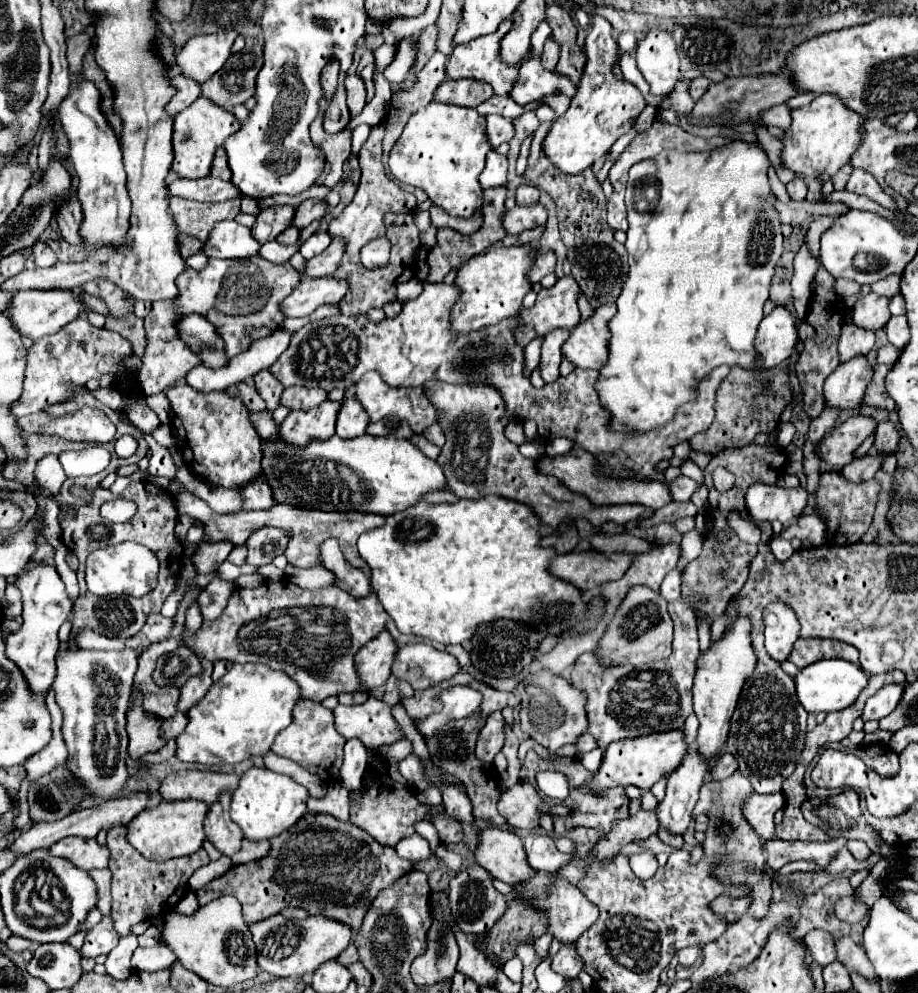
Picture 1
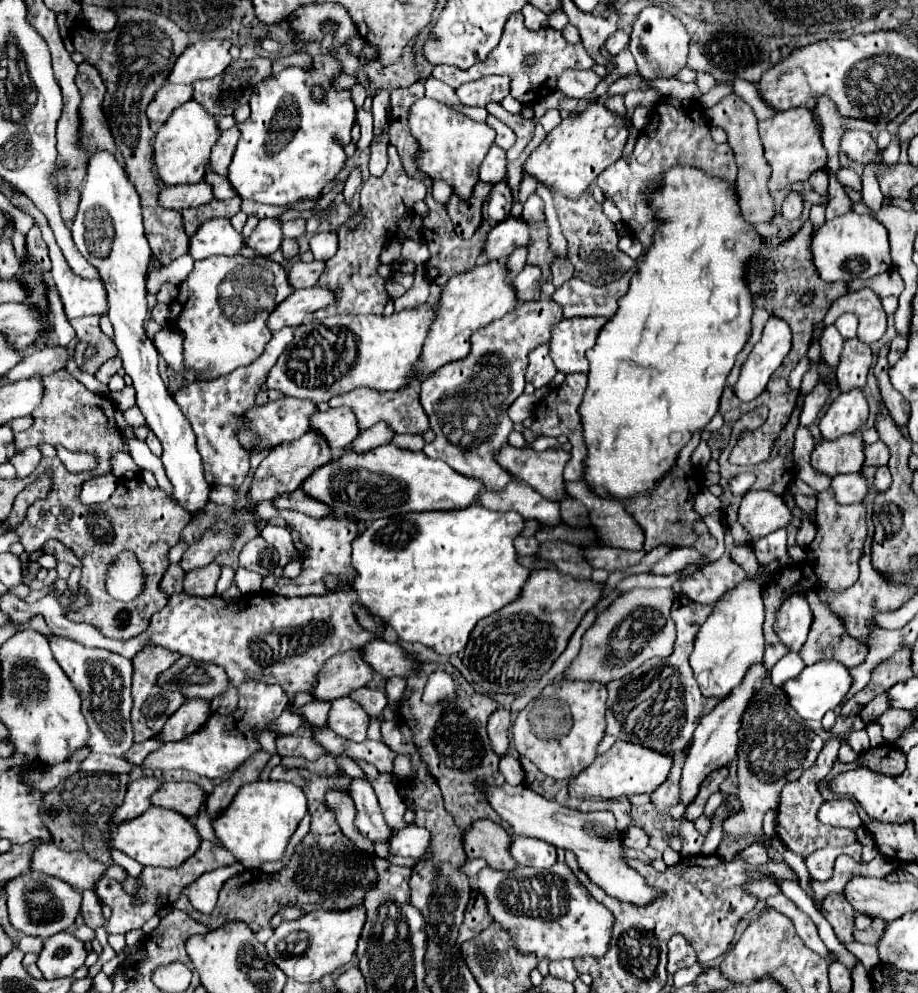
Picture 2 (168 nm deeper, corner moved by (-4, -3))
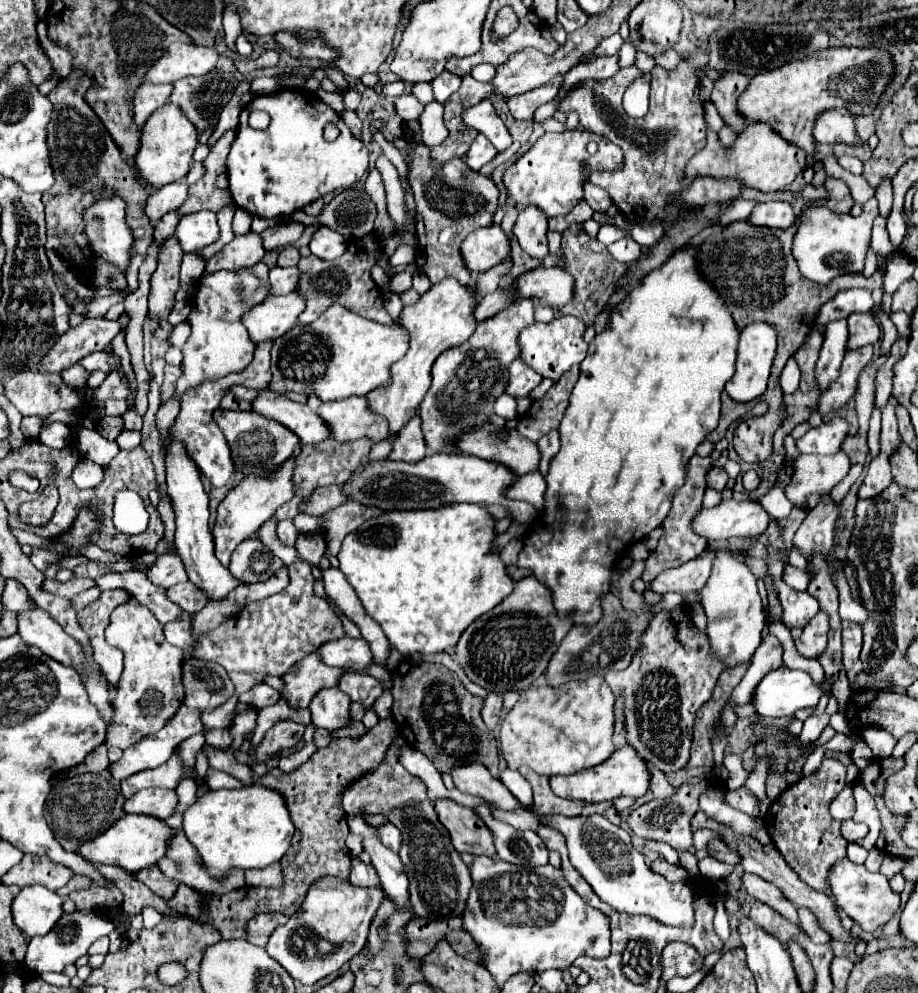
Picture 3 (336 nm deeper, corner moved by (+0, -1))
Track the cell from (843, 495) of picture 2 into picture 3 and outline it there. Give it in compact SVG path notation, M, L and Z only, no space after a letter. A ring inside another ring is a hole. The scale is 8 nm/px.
M824 494L822 502L816 508L812 508L800 524L792 540L792 548L798 548L806 556L806 560L810 560L812 554L826 554L832 550L838 508L840 506L832 502L830 494Z

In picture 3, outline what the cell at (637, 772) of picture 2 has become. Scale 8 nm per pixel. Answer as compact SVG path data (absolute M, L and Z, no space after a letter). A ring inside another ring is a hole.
M628 744L616 750L606 762L590 770L582 770L570 776L550 776L550 788L556 796L582 802L604 802L604 800L614 800L618 796L640 798L648 792L648 786L650 786L650 772L646 768L646 762L640 756L636 756L636 750Z

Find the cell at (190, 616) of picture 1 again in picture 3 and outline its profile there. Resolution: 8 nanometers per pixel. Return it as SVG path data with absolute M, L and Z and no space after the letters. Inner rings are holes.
M294 458L286 460L278 472L274 472L270 478L244 478L236 488L232 488L226 498L218 504L218 516L212 528L214 536L214 552L222 566L230 564L230 554L234 548L250 538L266 520L274 516L274 512L288 502L294 496L294 484L292 484L292 472L294 472Z

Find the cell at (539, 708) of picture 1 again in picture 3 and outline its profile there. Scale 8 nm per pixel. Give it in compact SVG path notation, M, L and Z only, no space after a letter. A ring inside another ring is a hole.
M588 678L588 680L574 680L566 682L566 686L540 686L540 688L528 688L520 694L520 700L514 704L514 708L508 712L500 726L500 750L508 762L510 770L518 770L518 766L526 764L534 772L544 776L556 776L556 774L574 774L578 770L592 768L616 750L612 744L614 734L614 692L610 690L608 682L604 678Z

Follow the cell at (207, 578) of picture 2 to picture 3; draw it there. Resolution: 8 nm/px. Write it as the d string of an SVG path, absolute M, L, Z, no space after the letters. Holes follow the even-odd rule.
M190 582L172 586L166 596L188 614L196 614L198 610L202 610L202 606L206 606L206 596L196 586L190 586Z

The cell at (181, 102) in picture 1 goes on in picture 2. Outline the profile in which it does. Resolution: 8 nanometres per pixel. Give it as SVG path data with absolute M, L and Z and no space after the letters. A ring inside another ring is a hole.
M166 82L154 96L154 100L150 102L146 114L150 120L156 122L166 122L170 118L170 114L174 112L174 108L186 104L190 98L194 96L192 86L180 86L180 84L170 84Z

